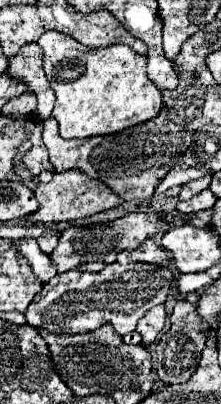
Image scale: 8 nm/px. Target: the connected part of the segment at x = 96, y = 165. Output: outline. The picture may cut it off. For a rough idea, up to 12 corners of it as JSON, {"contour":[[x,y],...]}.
{"contour":[[163,107],[115,135],[43,143],[55,171],[81,169],[125,201],[147,199],[191,133]]}

